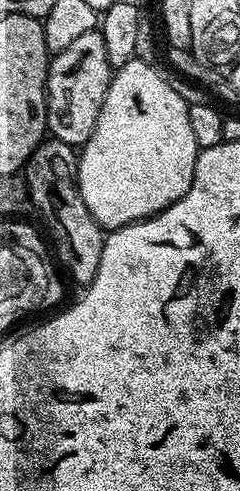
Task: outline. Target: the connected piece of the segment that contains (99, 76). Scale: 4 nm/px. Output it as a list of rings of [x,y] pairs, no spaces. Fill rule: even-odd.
[[[98,30],[84,32],[64,52],[53,55],[49,59],[46,72],[46,128],[49,137],[60,140],[64,144],[81,148],[92,136],[96,128],[96,120],[100,116],[100,108],[108,96],[112,67],[108,60],[108,51],[104,48],[104,36]]]

